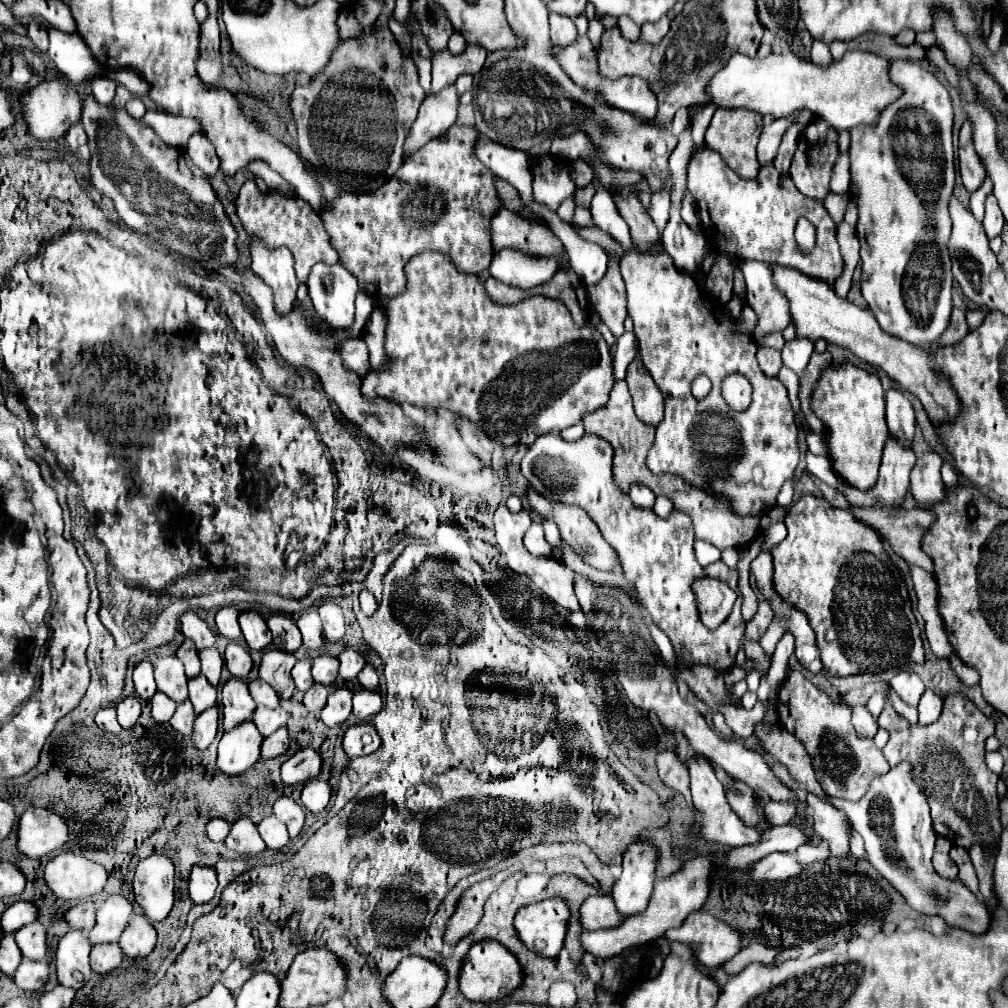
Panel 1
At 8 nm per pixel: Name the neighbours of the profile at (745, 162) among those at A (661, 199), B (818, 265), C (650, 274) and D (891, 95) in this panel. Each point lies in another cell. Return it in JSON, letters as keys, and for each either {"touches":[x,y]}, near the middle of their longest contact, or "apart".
{"A":"apart","B":{"touches":[729,166]},"C":"apart","D":{"touches":[740,107]}}

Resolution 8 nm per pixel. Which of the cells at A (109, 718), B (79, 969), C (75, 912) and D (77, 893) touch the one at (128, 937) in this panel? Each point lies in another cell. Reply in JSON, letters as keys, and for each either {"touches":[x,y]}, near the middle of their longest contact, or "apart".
{"A":"apart","B":"apart","C":"apart","D":"apart"}

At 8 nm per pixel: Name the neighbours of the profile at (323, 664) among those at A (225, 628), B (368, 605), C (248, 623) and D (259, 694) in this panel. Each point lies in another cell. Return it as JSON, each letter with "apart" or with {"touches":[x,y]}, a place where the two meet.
{"A":"apart","B":"apart","C":"apart","D":"apart"}

